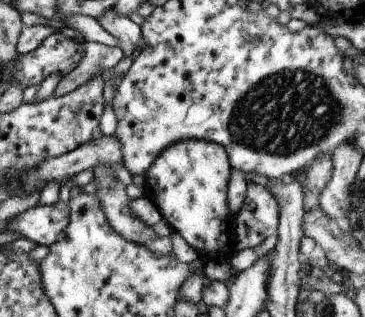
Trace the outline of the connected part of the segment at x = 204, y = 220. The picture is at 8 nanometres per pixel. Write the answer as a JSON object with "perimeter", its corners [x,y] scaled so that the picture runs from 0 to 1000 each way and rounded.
{"perimeter":[[[496,438],[452,464],[392,552],[397,621],[556,830],[622,833],[649,798],[644,685],[619,634],[633,546],[611,464],[559,442]]]}

